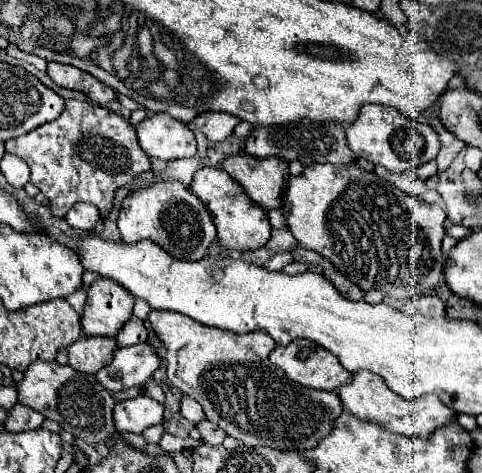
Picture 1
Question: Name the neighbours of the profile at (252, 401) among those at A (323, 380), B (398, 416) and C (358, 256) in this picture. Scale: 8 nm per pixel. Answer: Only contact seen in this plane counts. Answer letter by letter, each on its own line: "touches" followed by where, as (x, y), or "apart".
A: touches (293, 380)
B: touches (341, 401)
C: apart

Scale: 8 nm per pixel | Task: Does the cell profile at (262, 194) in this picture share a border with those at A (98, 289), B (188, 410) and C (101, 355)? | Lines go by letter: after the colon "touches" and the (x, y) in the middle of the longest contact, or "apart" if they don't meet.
A: apart
B: apart
C: apart

